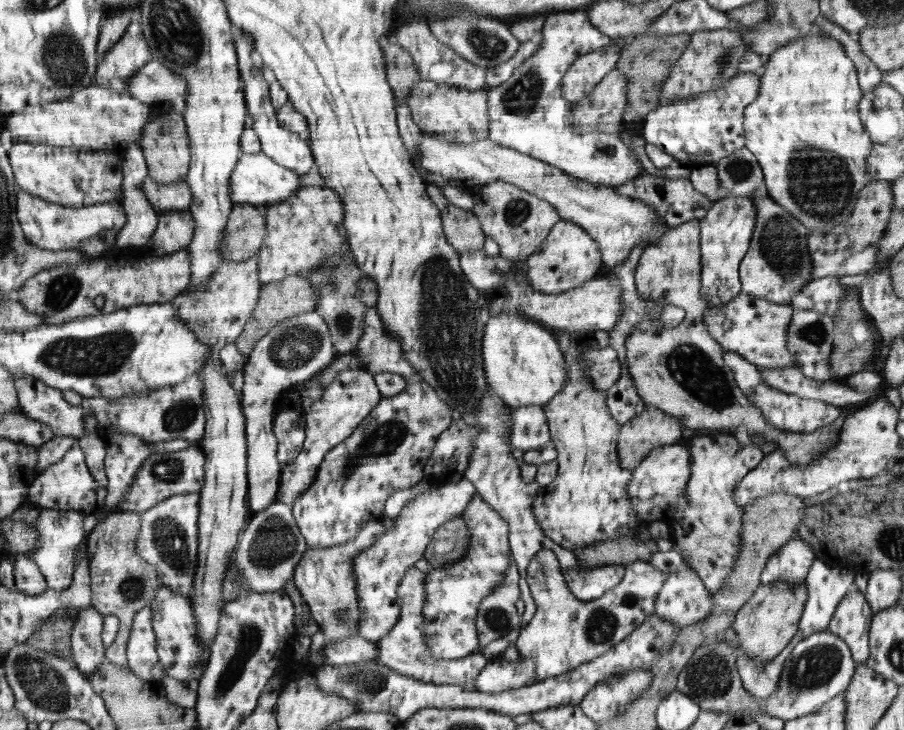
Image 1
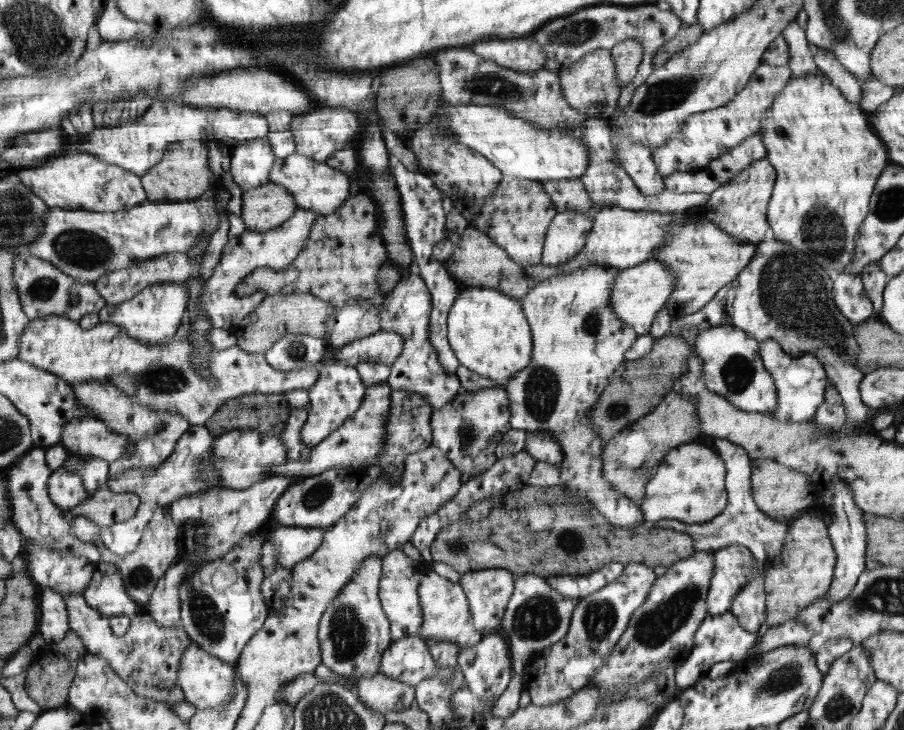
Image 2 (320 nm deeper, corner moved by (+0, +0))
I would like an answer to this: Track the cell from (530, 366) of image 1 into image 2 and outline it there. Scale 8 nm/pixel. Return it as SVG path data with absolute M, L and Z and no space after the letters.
M460 284L446 326L448 342L459 364L494 382L508 382L531 364L534 339L521 301L496 289Z

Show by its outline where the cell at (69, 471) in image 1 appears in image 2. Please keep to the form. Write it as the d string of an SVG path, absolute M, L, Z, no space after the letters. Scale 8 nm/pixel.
M71 454L63 467L80 478L80 482L84 484L84 488L90 495L98 491L110 478L108 462L102 460L102 458Z

